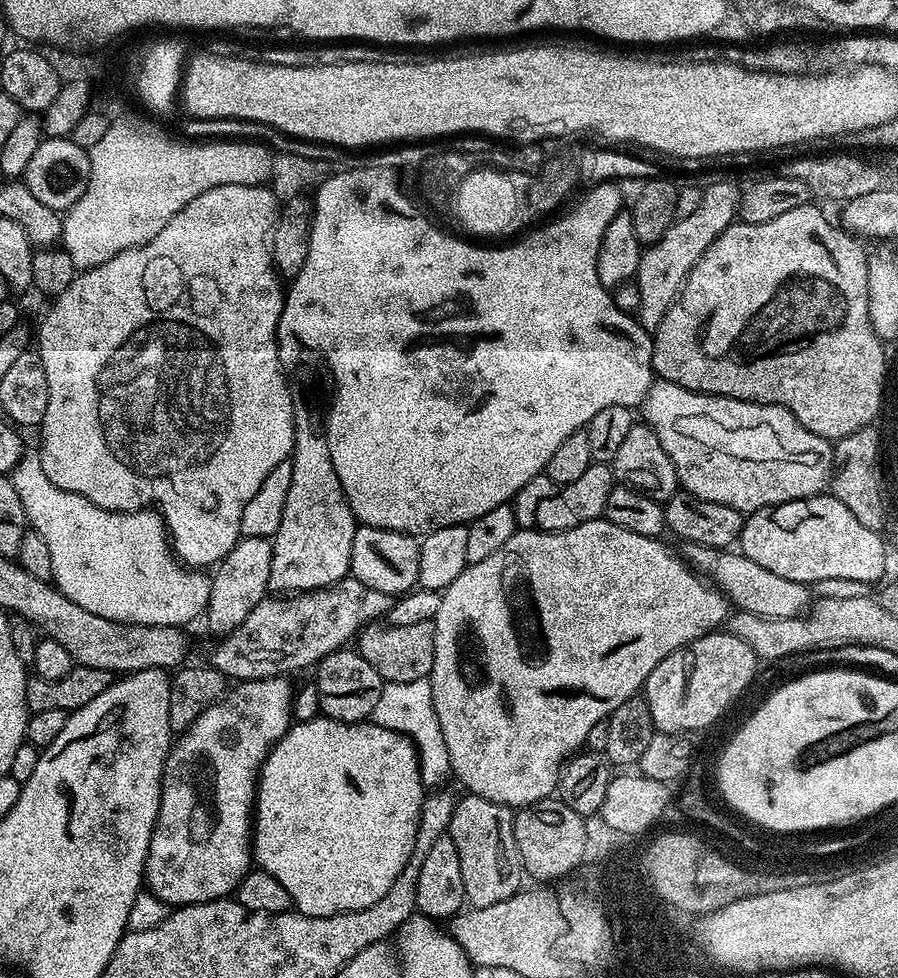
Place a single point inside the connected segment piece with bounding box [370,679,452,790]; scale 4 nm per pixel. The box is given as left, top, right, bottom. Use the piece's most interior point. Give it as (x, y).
(408, 708)

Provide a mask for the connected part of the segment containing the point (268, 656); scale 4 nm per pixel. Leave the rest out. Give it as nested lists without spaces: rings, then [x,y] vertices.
[[[345,578],[328,588],[319,588],[316,592],[301,592],[287,598],[265,598],[246,614],[246,622],[238,626],[219,641],[220,644],[212,652],[211,667],[217,668],[229,681],[265,680],[271,676],[293,674],[303,668],[311,669],[331,652],[341,651],[348,639],[368,627],[369,624],[387,617],[392,609],[394,597],[382,590],[374,590],[355,578]]]

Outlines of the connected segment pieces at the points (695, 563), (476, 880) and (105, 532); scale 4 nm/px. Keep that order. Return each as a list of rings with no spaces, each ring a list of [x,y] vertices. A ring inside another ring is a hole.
[[[687,543],[684,548],[685,550],[684,552],[682,551],[682,554],[687,563],[701,575],[707,576],[706,574],[708,574],[713,579],[711,581],[741,611],[758,614],[764,619],[776,619],[778,617],[803,615],[811,605],[811,589],[807,585],[794,582],[793,579],[783,578],[782,575],[774,574],[773,571],[766,570],[764,566],[758,565],[752,559],[746,558],[743,553],[725,549],[706,548],[702,547],[701,544]]]
[[[464,794],[456,801],[446,835],[458,849],[464,898],[472,908],[494,906],[494,902],[502,902],[521,891],[523,884],[520,883],[526,880],[526,873],[518,850],[518,838],[514,838],[515,821],[513,809],[481,796]]]
[[[25,454],[21,456],[20,461],[10,473],[10,479],[17,486],[25,486],[29,484],[32,487],[32,497],[27,497],[26,504],[26,520],[29,525],[34,526],[37,534],[46,542],[46,546],[50,546],[50,562],[52,563],[52,580],[56,588],[70,600],[77,603],[83,610],[89,611],[90,614],[100,615],[102,618],[120,621],[123,624],[168,624],[177,626],[187,626],[195,616],[203,617],[208,607],[208,599],[210,598],[210,590],[212,589],[212,581],[203,571],[188,570],[185,576],[180,576],[182,565],[176,559],[176,554],[172,550],[168,529],[164,526],[164,518],[156,510],[141,510],[139,512],[111,512],[102,506],[94,506],[94,502],[90,502],[86,498],[82,498],[73,492],[62,490],[58,486],[54,486],[54,482],[50,482],[50,478],[46,478],[46,474],[40,465],[40,457],[36,454]]]

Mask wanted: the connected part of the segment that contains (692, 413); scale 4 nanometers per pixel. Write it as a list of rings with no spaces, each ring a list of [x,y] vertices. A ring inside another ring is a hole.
[[[656,378],[642,411],[643,423],[652,428],[673,460],[679,487],[691,496],[751,514],[774,504],[807,500],[829,487],[833,445],[806,430],[782,406],[708,396]]]

